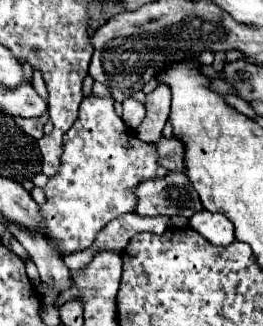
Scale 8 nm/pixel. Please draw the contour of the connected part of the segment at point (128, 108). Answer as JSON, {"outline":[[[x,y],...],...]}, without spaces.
{"outline":[[[129,97],[123,101],[123,115],[121,117],[131,129],[135,129],[145,117],[145,107],[141,103],[137,103],[133,97]]]}

